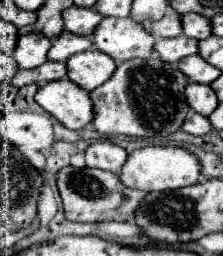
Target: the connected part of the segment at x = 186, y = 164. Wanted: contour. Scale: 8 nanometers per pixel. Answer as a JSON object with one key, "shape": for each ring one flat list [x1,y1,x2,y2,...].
{"shape":[[143,147,129,155,121,171,121,181,127,187,141,191,173,191,181,187,195,185,201,177,199,159,183,147]]}

